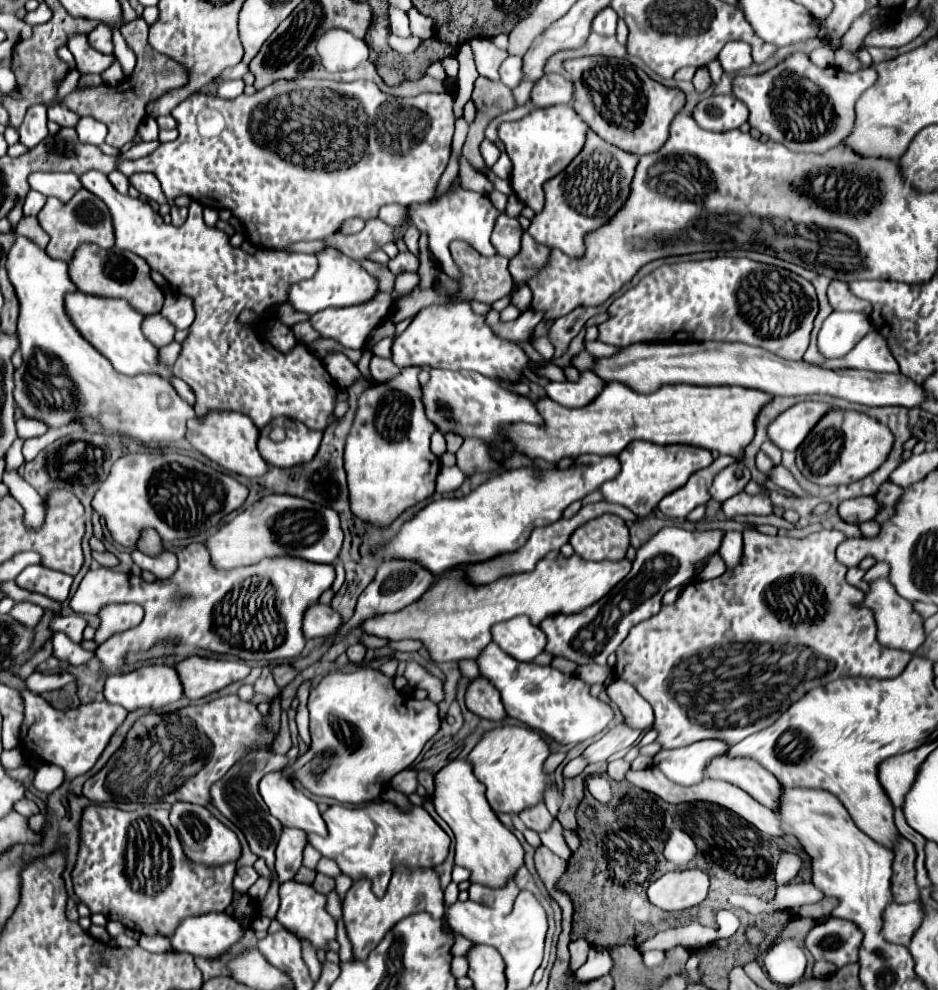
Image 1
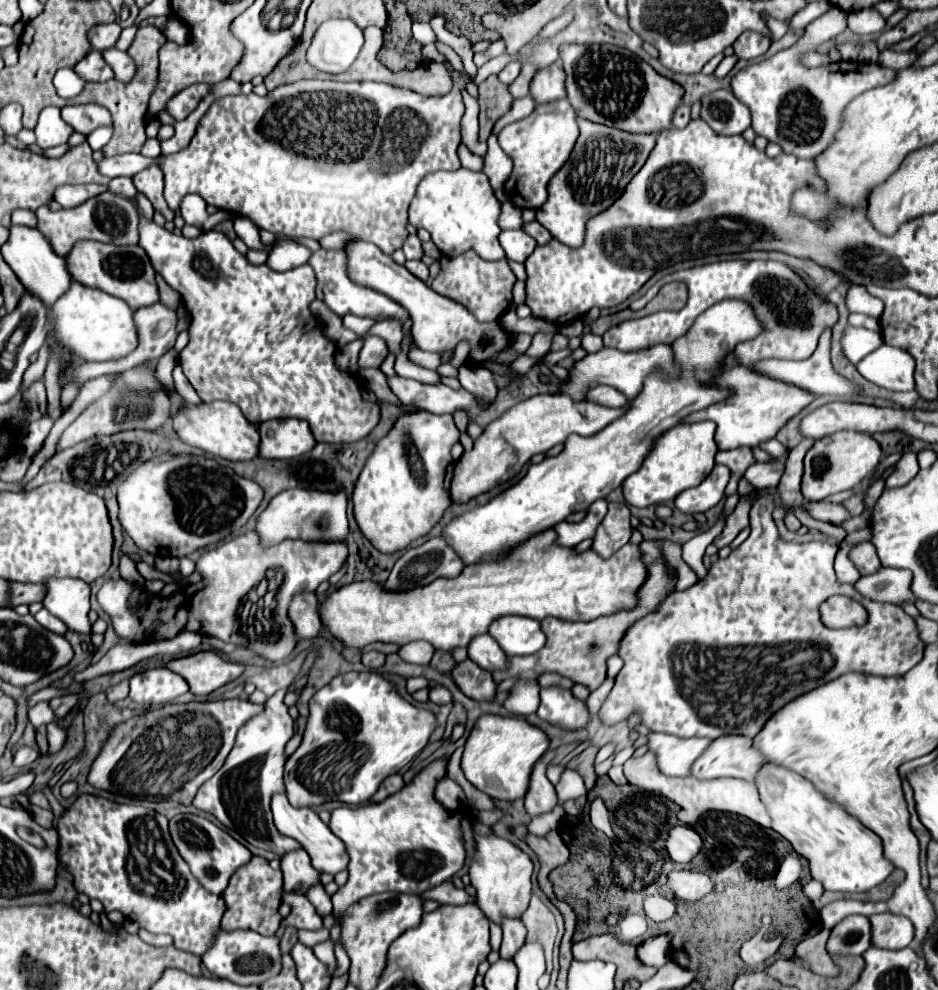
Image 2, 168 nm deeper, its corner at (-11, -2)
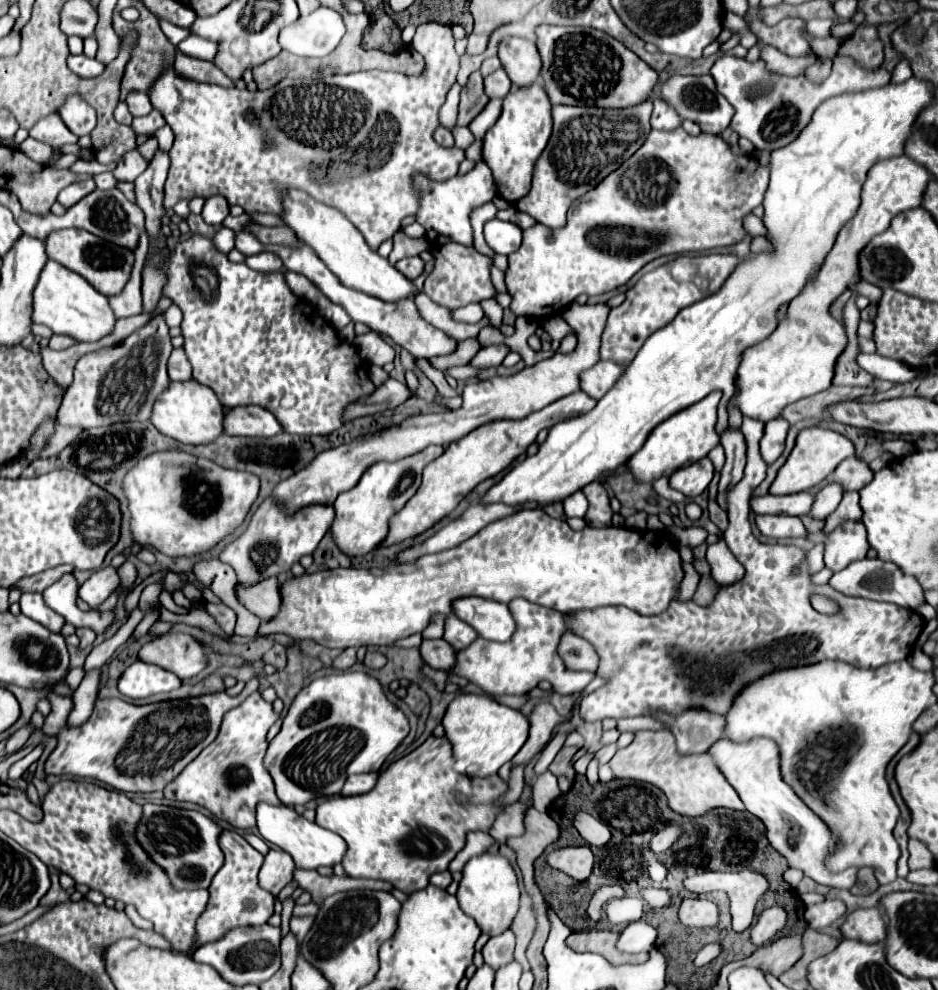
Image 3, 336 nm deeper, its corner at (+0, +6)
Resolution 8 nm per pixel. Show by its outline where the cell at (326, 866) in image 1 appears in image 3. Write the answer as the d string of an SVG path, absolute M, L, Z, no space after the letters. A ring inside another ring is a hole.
M259 804L257 806L257 828L261 836L295 860L297 868L305 870L317 870L319 866L335 866L343 860L347 844L339 834L333 834L331 830L321 828L317 822L309 822L303 816L299 816L293 808L287 806L271 806L271 804Z

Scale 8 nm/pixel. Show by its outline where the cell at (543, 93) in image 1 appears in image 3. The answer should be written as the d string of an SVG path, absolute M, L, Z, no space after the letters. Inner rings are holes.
M505 36L499 42L499 60L513 86L527 86L539 80L541 58L533 40Z

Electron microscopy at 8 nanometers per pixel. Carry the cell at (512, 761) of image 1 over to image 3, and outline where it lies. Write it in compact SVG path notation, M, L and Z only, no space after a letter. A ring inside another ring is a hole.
M459 694L447 706L443 716L445 736L453 746L455 770L467 776L491 776L509 762L527 740L529 720L505 704L491 700L487 694Z

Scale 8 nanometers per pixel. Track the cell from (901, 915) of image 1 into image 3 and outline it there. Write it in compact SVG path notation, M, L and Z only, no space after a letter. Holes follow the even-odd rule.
M861 908L845 916L845 922L841 924L841 934L847 940L859 940L867 944L883 942L887 936L883 912L879 908Z

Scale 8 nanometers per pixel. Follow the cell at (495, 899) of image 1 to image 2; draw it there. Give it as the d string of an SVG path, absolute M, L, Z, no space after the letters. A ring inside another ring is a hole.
M502 918L500 926L502 926L502 932L504 932L502 946L500 946L500 956L502 958L512 958L516 954L516 950L526 940L526 926L520 918Z

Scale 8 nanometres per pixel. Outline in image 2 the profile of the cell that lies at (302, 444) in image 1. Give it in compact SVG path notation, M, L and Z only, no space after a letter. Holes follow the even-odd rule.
M268 420L258 426L260 456L270 460L290 460L314 448L316 440L306 420Z

